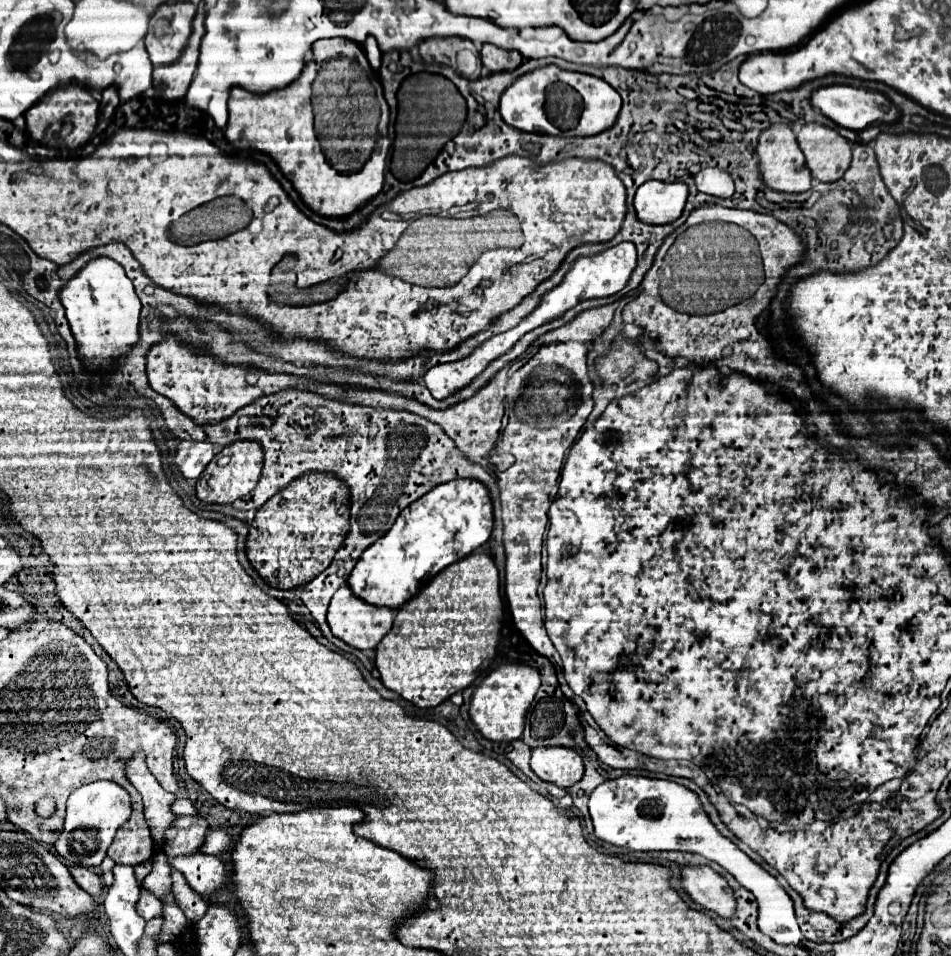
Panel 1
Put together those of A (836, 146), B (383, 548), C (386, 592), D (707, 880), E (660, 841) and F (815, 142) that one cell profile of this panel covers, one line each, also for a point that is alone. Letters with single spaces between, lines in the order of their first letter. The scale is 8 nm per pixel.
A F
B C
D
E

